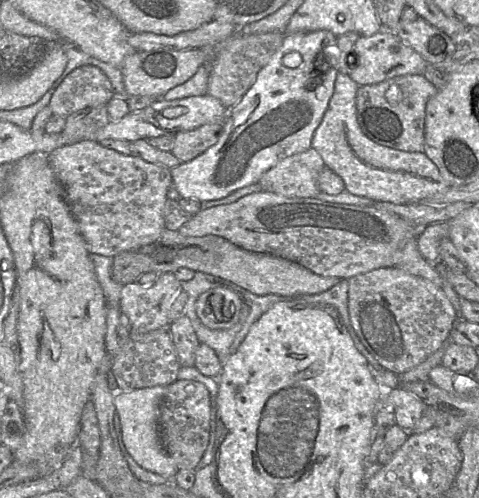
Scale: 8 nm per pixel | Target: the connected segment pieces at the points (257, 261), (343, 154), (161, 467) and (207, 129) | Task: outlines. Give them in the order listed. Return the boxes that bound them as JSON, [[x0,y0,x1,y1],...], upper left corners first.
[[111,229,341,298],[312,74,449,204],[114,386,178,480],[171,123,223,162]]

